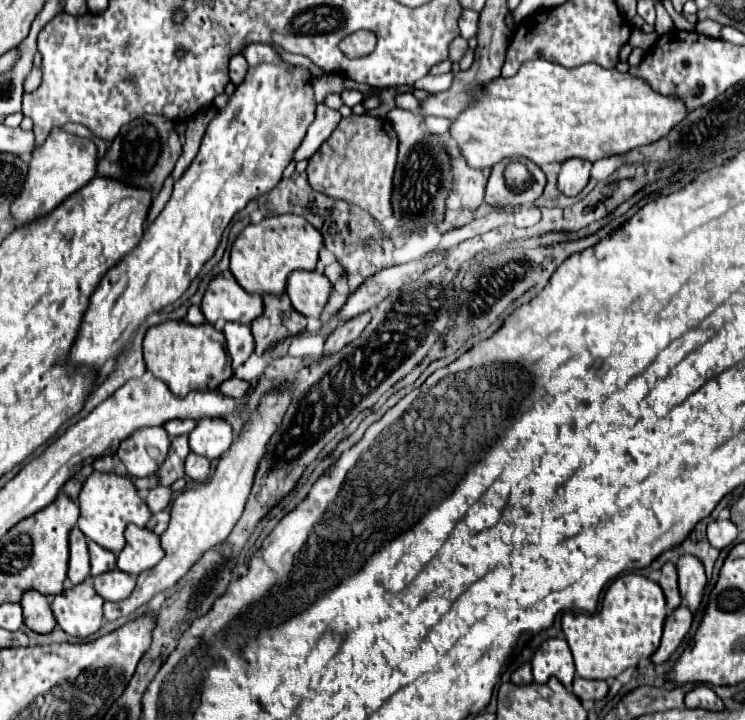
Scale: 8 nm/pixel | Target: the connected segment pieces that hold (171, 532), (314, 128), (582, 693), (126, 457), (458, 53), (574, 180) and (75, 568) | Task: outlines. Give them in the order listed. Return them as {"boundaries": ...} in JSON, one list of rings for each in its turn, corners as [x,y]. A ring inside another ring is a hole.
{"boundaries":[[[[275,386],[271,392],[267,392],[261,398],[259,412],[247,422],[241,436],[233,442],[233,446],[227,450],[227,454],[221,456],[213,476],[203,484],[195,484],[193,488],[187,488],[185,492],[181,492],[175,498],[173,508],[171,508],[169,528],[161,534],[161,546],[165,550],[165,558],[155,568],[137,576],[135,590],[131,592],[129,598],[125,598],[121,602],[103,604],[105,620],[117,620],[121,616],[129,616],[137,608],[141,608],[145,602],[149,602],[153,596],[157,596],[159,592],[173,588],[207,550],[221,544],[229,536],[235,522],[243,514],[243,506],[245,506],[247,496],[253,486],[255,468],[257,468],[261,456],[265,454],[265,444],[267,444],[269,436],[277,430],[275,426],[279,426],[283,412],[289,406],[289,400],[291,400],[291,392],[283,386]]],[[[317,104],[315,120],[311,122],[311,126],[309,126],[303,142],[295,150],[293,160],[299,162],[299,160],[311,158],[319,150],[319,146],[325,142],[325,138],[331,136],[331,132],[337,128],[339,120],[341,120],[341,114],[337,110],[331,110],[325,104]]],[[[575,678],[573,680],[573,694],[579,700],[601,700],[605,698],[609,686],[603,680],[585,680],[585,678]]],[[[163,428],[137,430],[133,436],[121,442],[117,456],[125,464],[127,474],[135,478],[147,478],[157,474],[171,448],[171,440]]],[[[457,36],[457,38],[451,42],[451,46],[449,46],[449,60],[451,60],[453,64],[459,62],[461,56],[465,54],[465,50],[467,50],[467,40],[461,38],[461,36]]],[[[571,158],[561,164],[559,172],[559,190],[565,196],[577,196],[589,182],[589,170],[591,162],[581,160],[581,158]]],[[[75,526],[69,534],[69,574],[67,578],[73,584],[85,582],[89,576],[89,552],[87,552],[87,538]]]]}

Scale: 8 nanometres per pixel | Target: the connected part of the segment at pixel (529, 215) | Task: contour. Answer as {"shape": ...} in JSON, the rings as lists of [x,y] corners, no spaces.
{"shape":[[[521,208],[513,214],[513,222],[517,228],[529,228],[535,226],[541,220],[541,212],[539,208]]]}

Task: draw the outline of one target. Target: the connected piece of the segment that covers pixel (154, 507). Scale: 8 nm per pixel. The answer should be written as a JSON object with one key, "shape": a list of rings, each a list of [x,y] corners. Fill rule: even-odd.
{"shape":[[[155,486],[147,496],[147,506],[151,508],[151,512],[159,512],[159,510],[165,510],[171,502],[171,494],[173,490],[169,486]]]}

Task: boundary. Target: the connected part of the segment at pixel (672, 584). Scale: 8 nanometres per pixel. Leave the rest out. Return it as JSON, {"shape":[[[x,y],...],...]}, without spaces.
{"shape":[[[665,562],[663,568],[661,568],[661,578],[657,582],[663,592],[665,592],[665,598],[667,598],[667,610],[675,610],[679,604],[681,604],[681,598],[679,598],[679,586],[677,586],[677,570],[675,570],[675,564],[673,562]]]}

